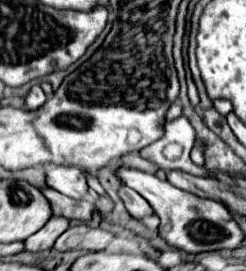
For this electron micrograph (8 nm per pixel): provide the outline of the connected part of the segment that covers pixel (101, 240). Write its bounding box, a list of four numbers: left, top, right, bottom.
[55,224,111,252]

